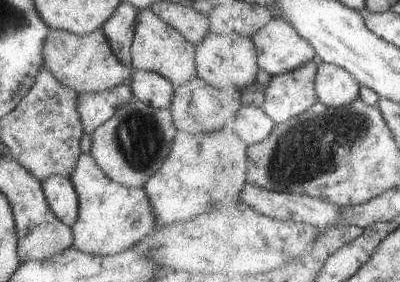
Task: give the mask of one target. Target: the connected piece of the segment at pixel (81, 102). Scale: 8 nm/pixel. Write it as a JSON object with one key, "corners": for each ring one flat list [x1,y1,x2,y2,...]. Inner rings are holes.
{"corners":[[129,81,100,92,79,94,76,97,76,112,82,127,81,153,90,153,91,132,107,121,119,106,124,106,133,99]]}

